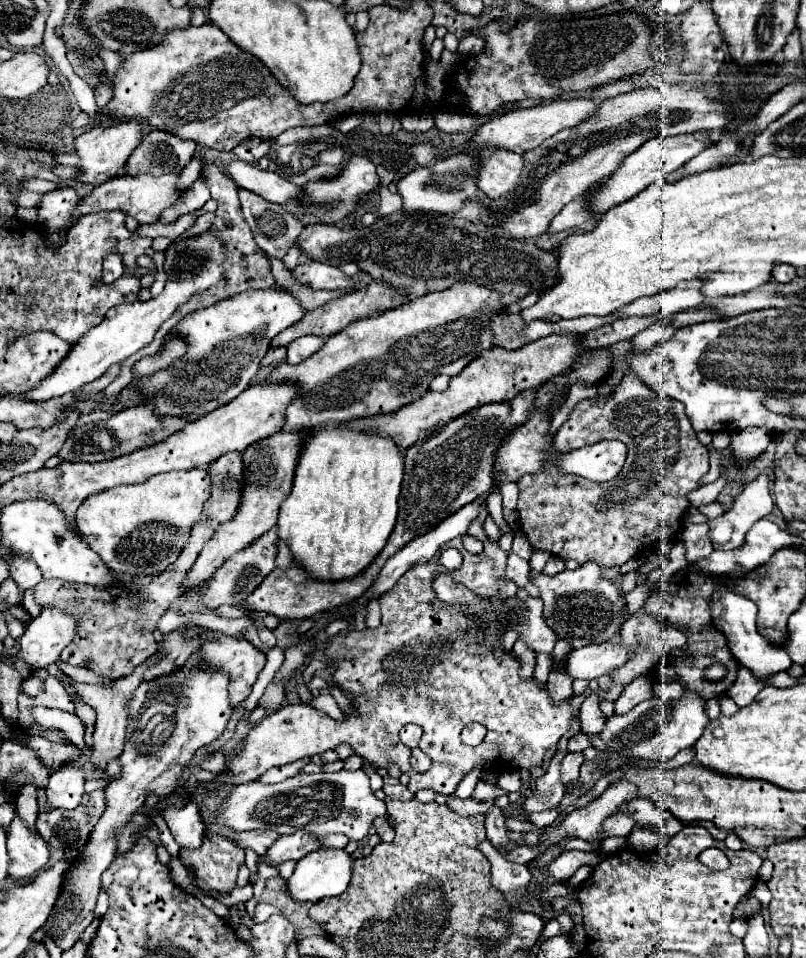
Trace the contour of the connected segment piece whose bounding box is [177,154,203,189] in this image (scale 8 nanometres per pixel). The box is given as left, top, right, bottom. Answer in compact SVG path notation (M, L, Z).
M195 155L193 157L193 161L183 169L183 173L181 173L181 181L179 181L179 189L187 189L189 185L193 185L197 179L199 179L199 161L201 161L203 157L200 155Z

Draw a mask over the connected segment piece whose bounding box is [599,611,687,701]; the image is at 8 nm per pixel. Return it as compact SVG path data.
M637 611L635 615L631 615L629 619L627 619L627 623L623 623L623 627L621 627L621 641L627 641L627 645L641 645L641 651L629 661L629 663L625 663L623 667L619 667L619 669L615 669L613 673L611 673L611 677L615 679L615 687L609 691L609 693L599 693L599 701L603 701L603 699L609 699L609 701L615 701L619 695L621 695L621 691L623 691L623 687L627 685L627 683L631 683L635 677L639 677L639 675L645 675L655 663L659 663L659 661L663 661L667 655L669 655L669 651L671 649L675 649L675 647L683 647L685 643L687 643L687 637L683 635L683 633L679 633L677 629L673 629L671 625L667 625L665 621L661 621L661 619L657 619L657 617L651 617L649 613L645 613L645 611Z

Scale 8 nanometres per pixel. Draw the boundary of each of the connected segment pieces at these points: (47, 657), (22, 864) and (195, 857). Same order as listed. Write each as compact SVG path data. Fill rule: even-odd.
M43 607L41 615L31 619L25 633L15 641L19 645L17 659L23 659L31 671L55 663L61 651L75 639L79 617L55 609Z
M15 813L13 821L7 825L7 851L9 851L9 875L33 877L49 861L47 841L35 831L31 831L25 821Z
M207 835L203 839L203 845L199 849L181 849L179 859L193 869L195 879L203 885L209 885L211 891L217 893L231 893L237 885L237 869L245 861L245 851L233 845L231 839L225 839L221 835Z

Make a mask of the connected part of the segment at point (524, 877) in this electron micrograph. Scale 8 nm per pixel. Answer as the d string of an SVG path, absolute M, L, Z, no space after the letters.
M499 851L493 853L489 863L493 867L493 879L491 879L493 887L509 895L523 895L529 891L533 883L533 875L525 865L507 861Z

